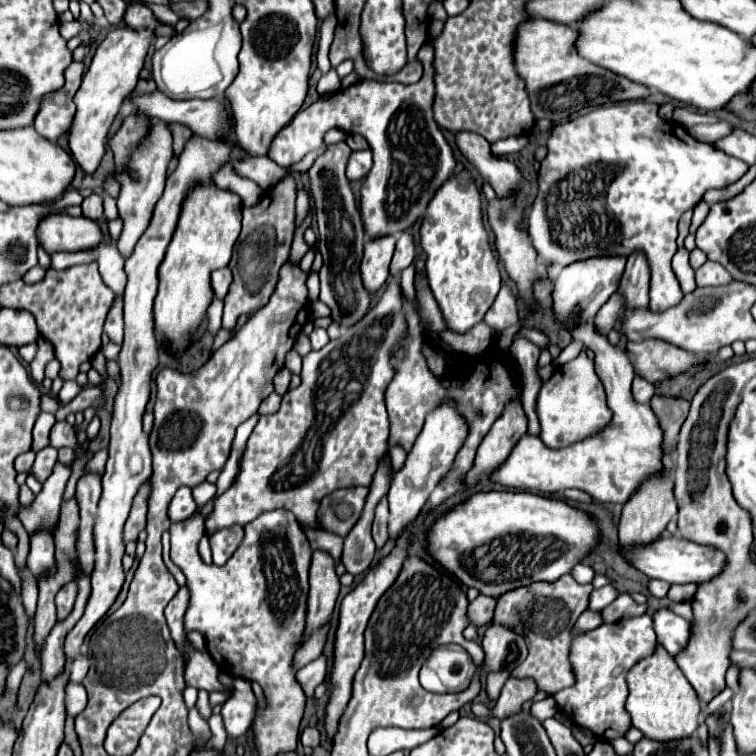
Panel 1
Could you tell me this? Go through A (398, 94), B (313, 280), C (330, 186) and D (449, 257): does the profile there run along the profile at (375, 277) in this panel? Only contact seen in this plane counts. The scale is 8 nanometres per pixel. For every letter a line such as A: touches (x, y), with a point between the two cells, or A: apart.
A: touches (382, 236)
B: apart
C: touches (360, 270)
D: apart

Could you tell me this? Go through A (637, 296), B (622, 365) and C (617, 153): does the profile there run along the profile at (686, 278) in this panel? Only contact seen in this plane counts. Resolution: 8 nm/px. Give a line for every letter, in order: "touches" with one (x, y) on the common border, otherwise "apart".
A: apart
B: apart
C: touches (674, 272)

